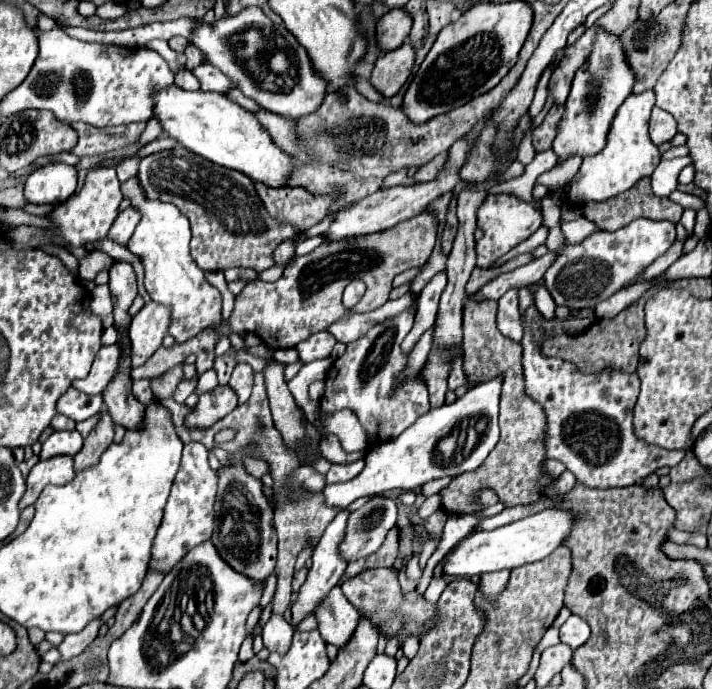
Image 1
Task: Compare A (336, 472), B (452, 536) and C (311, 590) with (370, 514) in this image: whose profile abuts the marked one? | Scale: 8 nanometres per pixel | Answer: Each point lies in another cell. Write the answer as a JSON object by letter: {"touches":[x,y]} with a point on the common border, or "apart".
{"A":"apart","B":"apart","C":{"touches":[343,539]}}

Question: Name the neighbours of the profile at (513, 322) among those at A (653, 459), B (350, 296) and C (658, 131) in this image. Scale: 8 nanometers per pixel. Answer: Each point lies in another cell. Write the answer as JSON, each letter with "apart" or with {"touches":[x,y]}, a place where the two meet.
{"A":{"touches":[523,333]},"B":"apart","C":"apart"}

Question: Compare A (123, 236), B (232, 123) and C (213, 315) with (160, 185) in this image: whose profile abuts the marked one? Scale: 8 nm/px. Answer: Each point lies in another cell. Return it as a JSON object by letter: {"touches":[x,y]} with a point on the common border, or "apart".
{"A":"apart","B":{"touches":[215,162]},"C":{"touches":[182,214]}}

